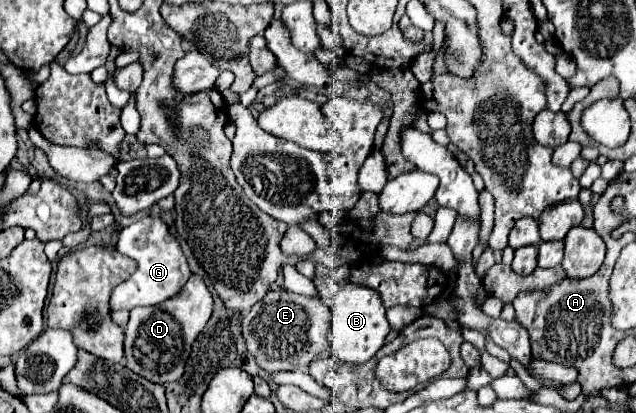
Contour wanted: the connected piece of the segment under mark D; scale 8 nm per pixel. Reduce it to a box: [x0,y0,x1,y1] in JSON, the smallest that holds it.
[123,275,213,385]

